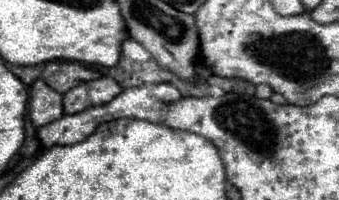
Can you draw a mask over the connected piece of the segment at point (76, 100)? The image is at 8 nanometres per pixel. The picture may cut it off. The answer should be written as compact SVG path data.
M102 76L90 82L80 82L76 88L64 94L64 112L78 114L90 106L100 106L110 102L120 92L122 92L120 84L110 76Z

